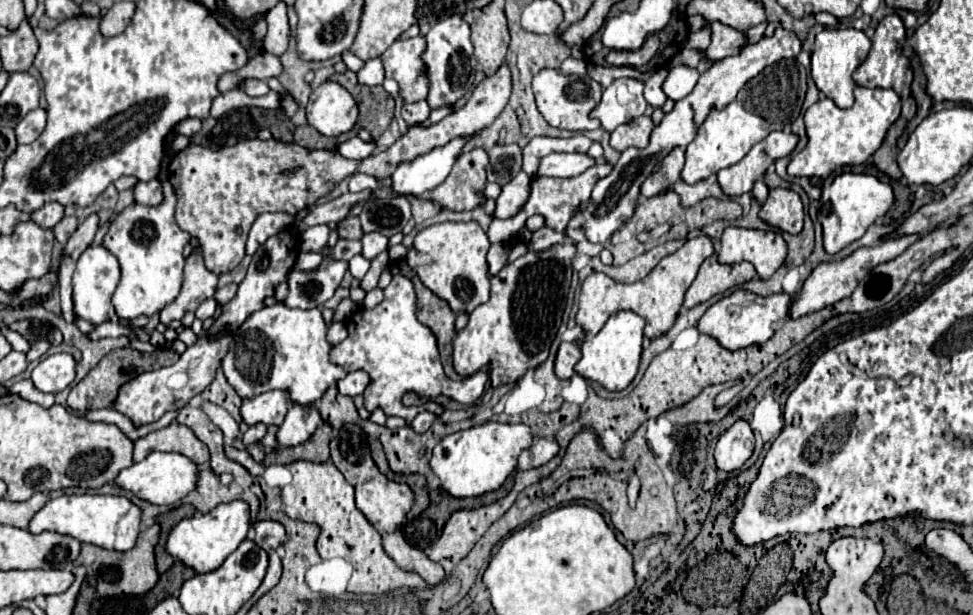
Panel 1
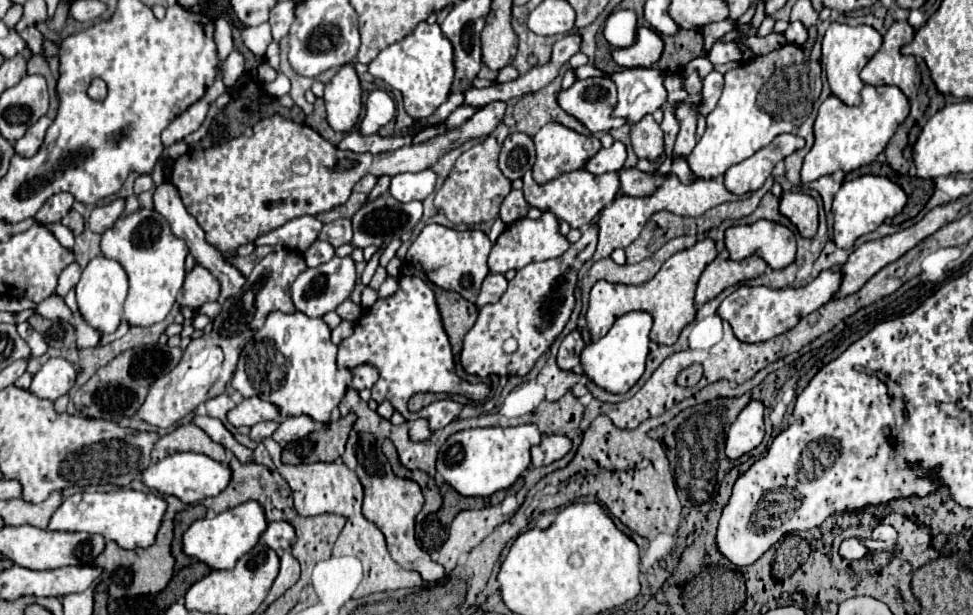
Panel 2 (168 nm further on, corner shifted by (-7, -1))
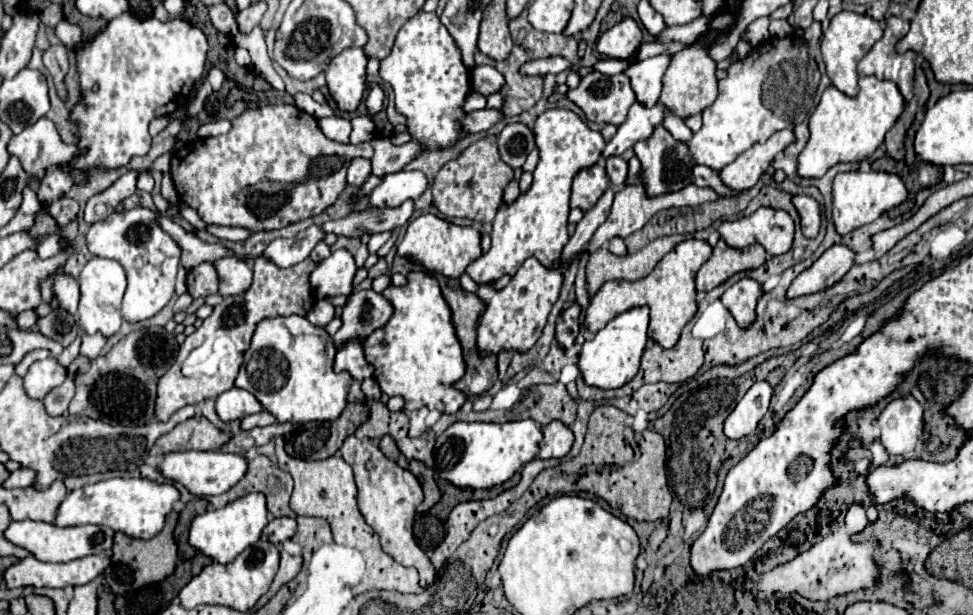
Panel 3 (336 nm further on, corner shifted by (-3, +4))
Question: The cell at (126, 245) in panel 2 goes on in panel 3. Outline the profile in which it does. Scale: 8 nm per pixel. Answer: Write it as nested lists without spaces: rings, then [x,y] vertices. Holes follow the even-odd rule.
[[[132,208],[110,214],[106,220],[94,222],[88,230],[88,250],[120,262],[128,276],[128,288],[122,302],[122,318],[126,322],[142,322],[156,316],[174,296],[174,282],[180,264],[180,248],[154,224],[156,212],[148,208]]]

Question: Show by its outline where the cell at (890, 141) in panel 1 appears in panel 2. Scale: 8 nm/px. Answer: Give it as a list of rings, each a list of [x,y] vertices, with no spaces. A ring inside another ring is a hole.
[[[906,121],[906,123],[902,123],[900,127],[898,127],[898,131],[894,133],[894,137],[890,139],[890,143],[888,143],[888,147],[886,147],[886,163],[894,169],[894,171],[898,171],[898,173],[902,173],[902,175],[906,175],[908,173],[908,169],[910,169],[910,163],[904,159],[904,155],[902,155],[902,151],[904,151],[904,147],[906,147],[906,143],[908,143],[908,131],[910,131],[910,123]]]

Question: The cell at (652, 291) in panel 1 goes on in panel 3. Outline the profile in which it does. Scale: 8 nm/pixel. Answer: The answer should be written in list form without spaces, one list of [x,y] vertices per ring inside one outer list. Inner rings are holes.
[[[684,240],[674,246],[658,264],[656,268],[646,276],[636,282],[626,282],[626,280],[614,280],[606,282],[590,300],[590,306],[586,310],[586,326],[590,332],[602,330],[612,318],[618,314],[636,308],[636,306],[648,306],[650,308],[650,328],[648,336],[658,342],[664,348],[676,346],[682,328],[694,318],[698,306],[696,306],[696,288],[694,288],[694,278],[700,266],[710,258],[712,248],[704,240]]]

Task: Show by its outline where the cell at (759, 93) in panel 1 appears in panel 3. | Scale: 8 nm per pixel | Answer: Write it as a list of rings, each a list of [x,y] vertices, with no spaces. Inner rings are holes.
[[[770,38],[764,44],[756,46],[746,60],[738,60],[728,68],[728,78],[720,80],[720,94],[712,106],[702,112],[702,128],[692,136],[688,142],[690,152],[696,164],[710,166],[712,170],[722,170],[730,162],[734,162],[744,150],[752,144],[766,142],[774,132],[792,128],[794,124],[808,118],[814,108],[814,88],[808,88],[806,80],[806,66],[808,66],[808,48],[800,38]]]

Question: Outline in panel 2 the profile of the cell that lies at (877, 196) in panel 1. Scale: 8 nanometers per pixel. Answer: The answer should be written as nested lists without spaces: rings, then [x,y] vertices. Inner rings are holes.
[[[862,175],[852,181],[844,181],[838,193],[834,195],[832,213],[834,213],[834,243],[840,249],[850,249],[854,241],[866,233],[878,229],[886,219],[896,217],[906,205],[906,193],[900,185],[892,183],[886,177]]]

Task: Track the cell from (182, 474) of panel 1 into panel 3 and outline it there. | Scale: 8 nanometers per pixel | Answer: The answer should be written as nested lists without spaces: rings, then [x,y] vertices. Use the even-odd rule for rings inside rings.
[[[170,452],[160,462],[158,470],[174,482],[184,484],[196,496],[212,496],[228,492],[236,482],[240,482],[248,470],[248,462],[240,454],[224,452]]]

